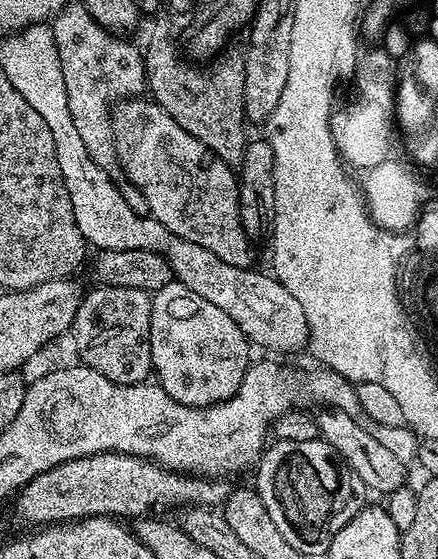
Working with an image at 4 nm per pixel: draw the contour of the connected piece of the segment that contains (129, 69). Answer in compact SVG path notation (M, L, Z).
M83 2L65 3L64 7L51 17L50 27L54 34L54 42L58 46L58 62L62 62L62 78L66 81L66 103L70 106L70 118L74 118L74 126L86 146L90 158L98 162L102 170L114 181L119 182L122 198L126 198L126 206L130 210L144 214L147 213L146 198L125 178L124 171L120 168L120 159L114 146L112 137L112 109L117 102L123 102L129 98L136 98L145 91L146 69L144 67L144 53L138 47L131 44L131 39L121 38L117 33L103 28L95 18L86 10Z

